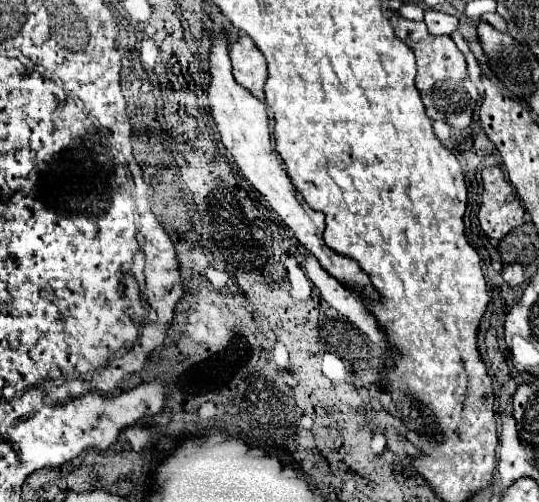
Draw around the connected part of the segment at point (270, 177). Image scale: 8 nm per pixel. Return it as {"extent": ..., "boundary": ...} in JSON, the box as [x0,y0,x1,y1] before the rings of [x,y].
{"extent":[208,31,370,289],"boundary":[[[226,31],[218,33],[212,39],[210,53],[208,53],[208,73],[210,73],[210,85],[208,85],[208,99],[210,99],[210,113],[214,117],[214,123],[220,131],[224,147],[232,153],[234,161],[242,169],[244,177],[254,185],[256,191],[262,193],[262,197],[272,205],[272,209],[280,215],[280,219],[292,227],[296,239],[320,261],[320,265],[336,279],[340,279],[344,285],[354,289],[354,285],[370,285],[368,277],[354,265],[354,261],[346,261],[346,257],[338,257],[338,253],[330,253],[326,245],[322,245],[322,225],[324,217],[322,213],[314,213],[304,201],[302,195],[290,185],[290,177],[286,177],[286,167],[282,165],[282,159],[274,153],[272,141],[270,141],[270,127],[268,127],[268,113],[266,105],[256,99],[248,89],[238,85],[232,77],[230,69],[230,57],[228,57],[228,35]]]}

